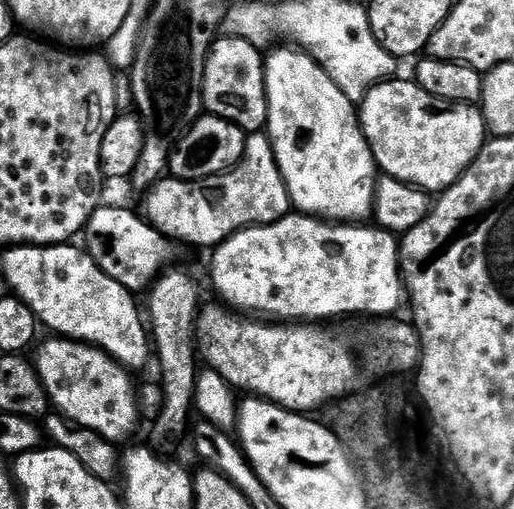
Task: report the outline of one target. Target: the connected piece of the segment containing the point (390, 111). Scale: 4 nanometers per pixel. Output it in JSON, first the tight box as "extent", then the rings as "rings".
{"extent":[358,77,489,193],"rings":[[[392,77],[371,89],[358,108],[359,124],[363,126],[363,136],[375,158],[375,166],[383,175],[391,175],[414,187],[421,187],[428,193],[442,193],[453,186],[471,163],[479,156],[489,132],[483,119],[482,110],[470,103],[450,103],[444,99],[425,93],[425,89],[414,81]]]}

